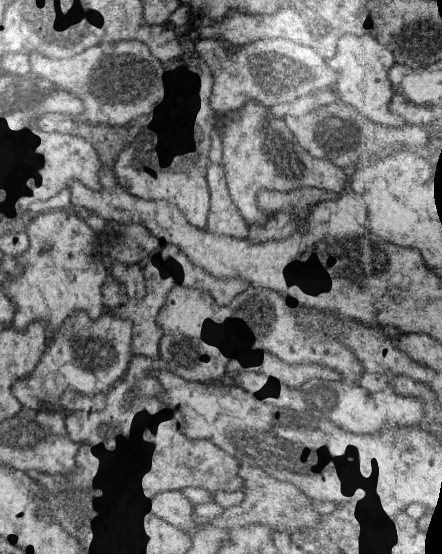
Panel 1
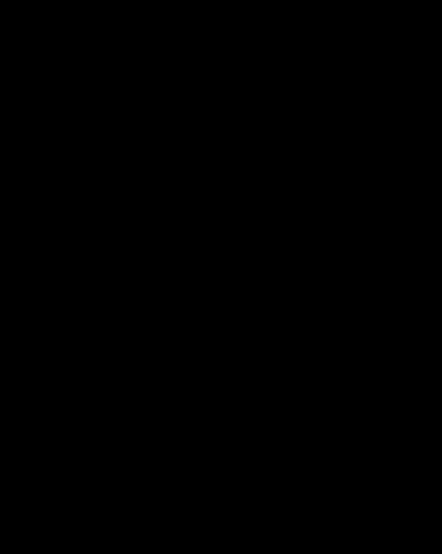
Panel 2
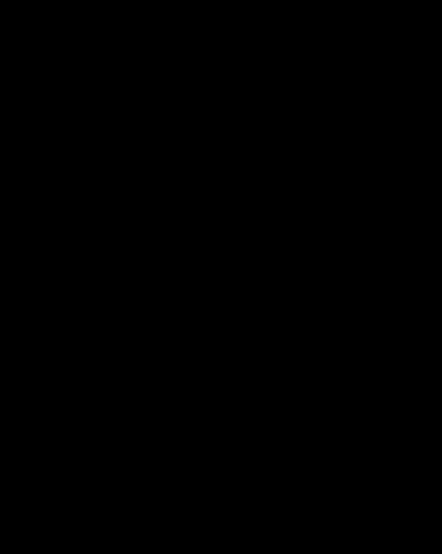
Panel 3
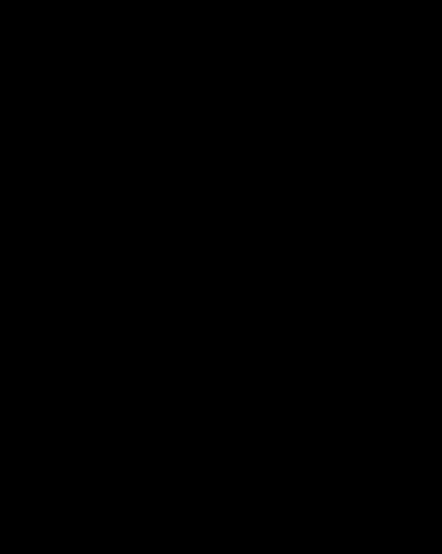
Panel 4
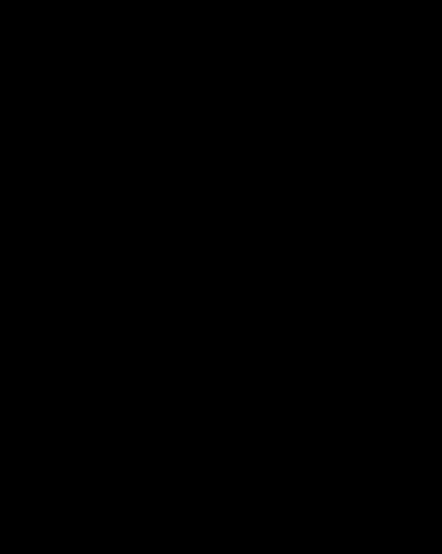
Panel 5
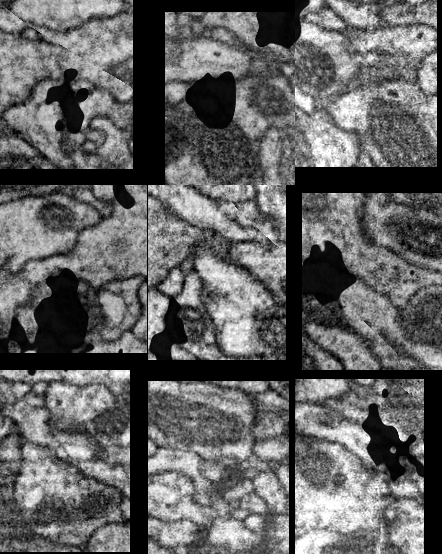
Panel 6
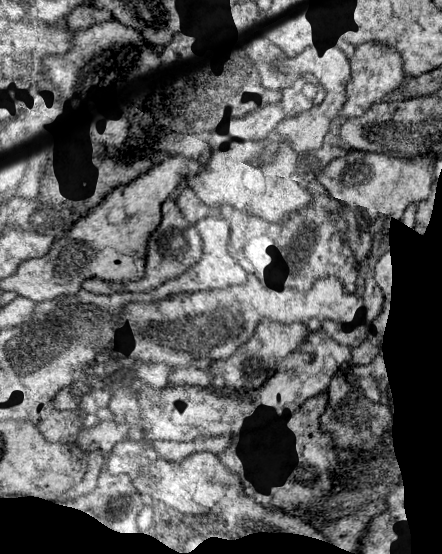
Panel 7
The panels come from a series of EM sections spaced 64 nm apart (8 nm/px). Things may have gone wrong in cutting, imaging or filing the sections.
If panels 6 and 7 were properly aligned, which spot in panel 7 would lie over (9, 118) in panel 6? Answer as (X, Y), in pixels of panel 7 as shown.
(395, 78)

